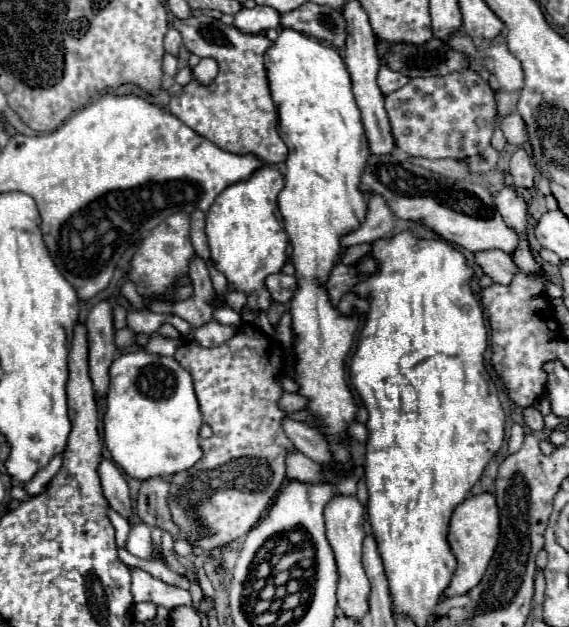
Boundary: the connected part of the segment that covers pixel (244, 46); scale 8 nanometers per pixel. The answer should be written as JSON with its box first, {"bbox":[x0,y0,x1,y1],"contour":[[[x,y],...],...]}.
{"bbox":[168,16,286,166],"contour":[[[210,16],[186,18],[174,24],[184,40],[184,46],[200,56],[214,58],[220,68],[220,78],[210,90],[184,90],[180,98],[172,98],[168,110],[178,116],[200,136],[212,140],[222,150],[234,154],[254,154],[266,164],[282,166],[286,162],[286,144],[278,136],[278,112],[268,88],[268,72],[264,54],[274,44],[264,34],[246,34],[234,26],[226,26]]]}

